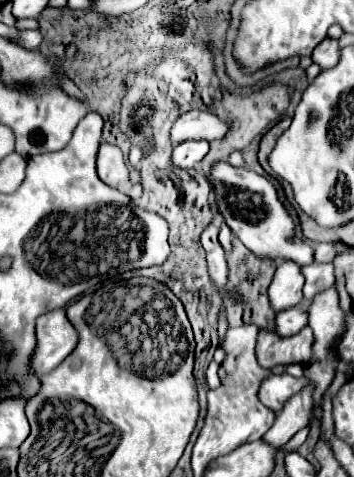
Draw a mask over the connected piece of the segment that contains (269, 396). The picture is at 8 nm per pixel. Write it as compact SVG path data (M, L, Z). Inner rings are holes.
M281 374L281 376L269 376L267 380L261 382L259 386L259 400L271 408L275 414L279 414L279 410L283 408L283 404L297 392L301 392L305 386L309 384L309 378L293 378L289 374Z

